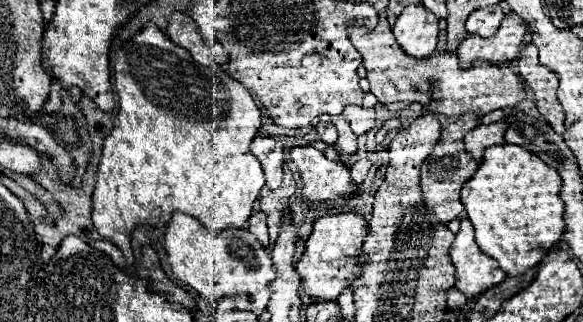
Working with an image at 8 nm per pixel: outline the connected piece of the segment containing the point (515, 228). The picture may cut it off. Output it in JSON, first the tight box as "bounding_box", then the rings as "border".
{"bounding_box":[460,146,564,276],"border":[[[488,146],[474,176],[462,186],[460,200],[474,224],[478,248],[492,256],[508,276],[524,274],[540,262],[544,248],[554,248],[564,232],[564,202],[558,198],[560,174],[516,146]]]}

